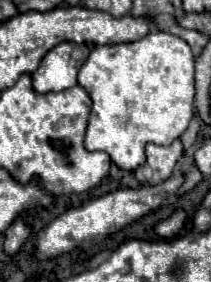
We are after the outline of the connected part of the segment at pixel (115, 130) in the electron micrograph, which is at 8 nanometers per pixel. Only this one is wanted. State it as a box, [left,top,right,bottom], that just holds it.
[78,30,194,170]

